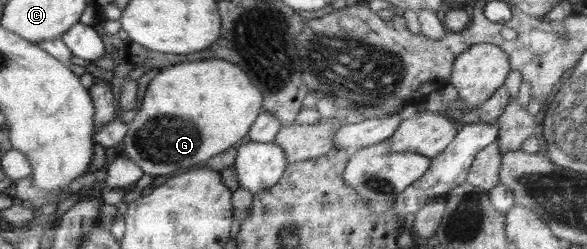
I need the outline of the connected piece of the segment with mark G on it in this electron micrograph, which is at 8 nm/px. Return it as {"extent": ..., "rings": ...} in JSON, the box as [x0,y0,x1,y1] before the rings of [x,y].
{"extent":[123,59,263,180],"rings":[[[225,59],[193,61],[165,67],[156,76],[144,93],[141,109],[128,117],[129,127],[123,138],[127,158],[135,162],[143,171],[158,180],[179,176],[191,169],[201,167],[213,156],[240,145],[251,129],[257,115],[262,113],[263,95],[247,75]]]}

